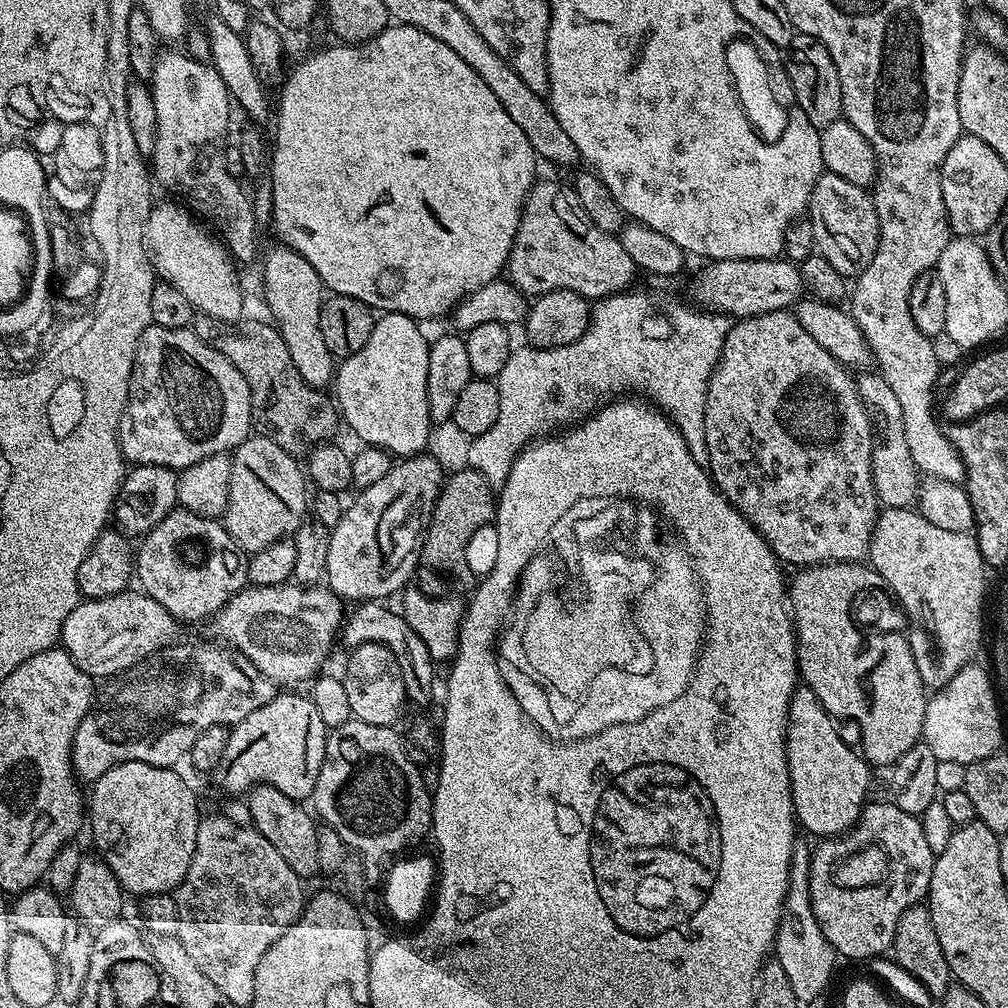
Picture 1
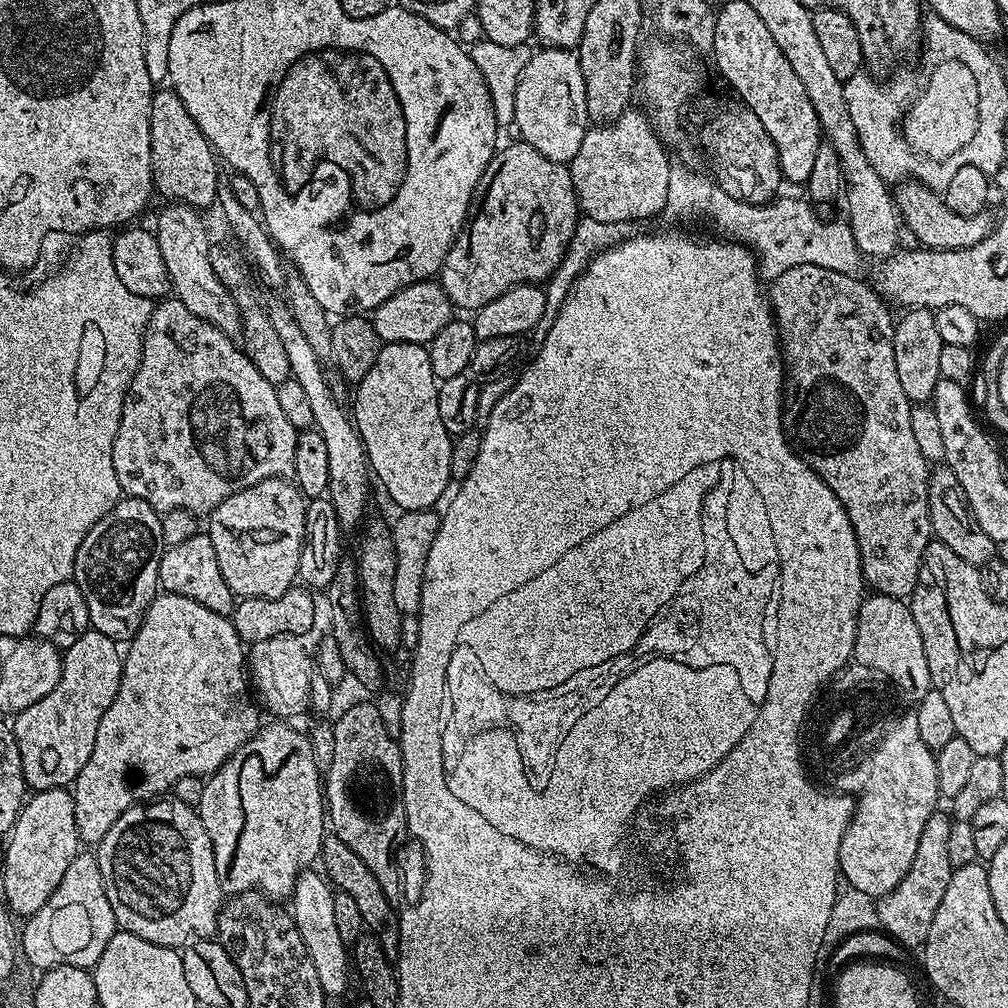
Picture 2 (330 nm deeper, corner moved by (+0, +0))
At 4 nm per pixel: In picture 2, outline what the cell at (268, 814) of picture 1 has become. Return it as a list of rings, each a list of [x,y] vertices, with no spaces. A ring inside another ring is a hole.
[[[334,834],[325,835],[318,860],[321,865],[324,863],[322,871],[333,889],[348,892],[350,898],[354,898],[354,903],[358,905],[358,914],[362,914],[364,919],[365,929],[379,940],[389,960],[396,961],[400,957],[398,908],[397,905],[388,901],[382,886],[378,886],[378,878],[370,874],[370,866],[366,866],[366,862],[362,862],[362,858],[358,858],[358,854],[354,854],[354,850],[350,850],[350,846],[346,846],[346,842],[342,842],[342,838]]]

